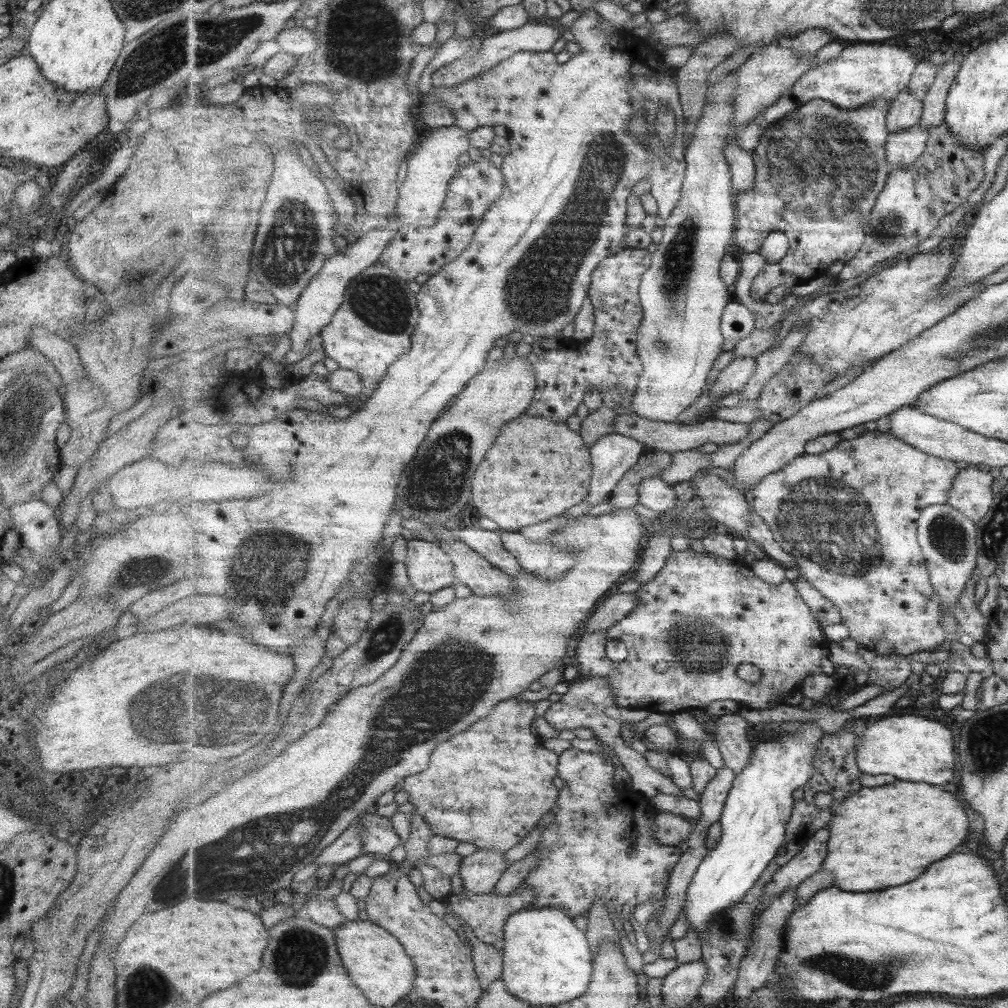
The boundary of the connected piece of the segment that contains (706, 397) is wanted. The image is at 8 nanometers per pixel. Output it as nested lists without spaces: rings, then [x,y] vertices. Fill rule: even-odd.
[[[737,357],[717,376],[714,385],[706,389],[703,396],[679,417],[677,423],[693,424],[695,418],[701,417],[705,408],[714,409],[714,405],[724,396],[739,392],[755,376],[757,359],[755,357]]]

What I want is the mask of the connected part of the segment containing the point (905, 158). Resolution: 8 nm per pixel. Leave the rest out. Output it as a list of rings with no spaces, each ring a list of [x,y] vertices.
[[[920,121],[906,131],[890,133],[887,156],[892,164],[892,170],[909,166],[923,155],[927,150],[931,132]]]

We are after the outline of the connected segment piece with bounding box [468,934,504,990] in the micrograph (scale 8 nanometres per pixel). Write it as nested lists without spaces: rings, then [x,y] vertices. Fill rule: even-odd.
[[[470,934],[468,939],[472,945],[473,960],[479,978],[482,980],[482,989],[489,990],[494,982],[503,976],[503,951],[478,940],[474,934]]]

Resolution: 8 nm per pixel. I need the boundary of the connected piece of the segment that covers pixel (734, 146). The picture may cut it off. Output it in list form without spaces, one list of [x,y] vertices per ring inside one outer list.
[[[738,141],[726,146],[726,157],[731,167],[733,184],[737,192],[748,191],[756,185],[754,153],[745,150]]]

